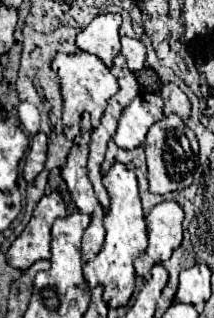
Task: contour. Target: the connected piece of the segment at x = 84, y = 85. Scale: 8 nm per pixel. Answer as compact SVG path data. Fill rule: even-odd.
M76 51L72 55L56 53L50 67L56 71L60 79L60 93L62 93L62 123L64 123L64 137L74 139L80 133L80 117L84 111L92 117L92 127L96 129L100 125L100 117L108 105L108 99L118 91L118 81L114 81L114 75L110 69L96 57L86 51Z

